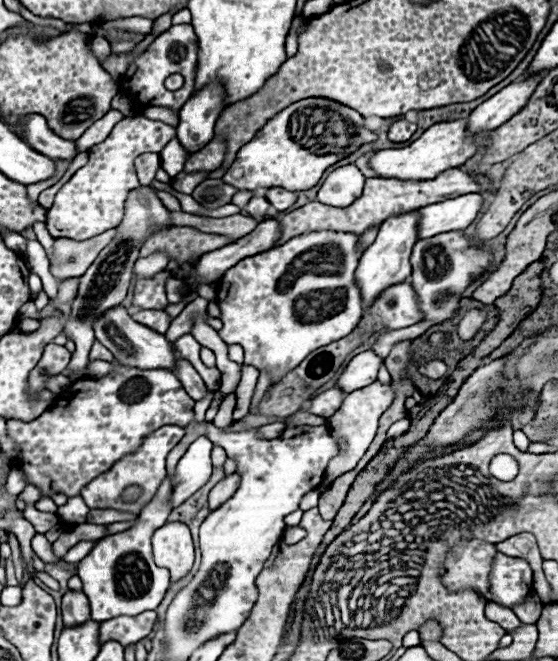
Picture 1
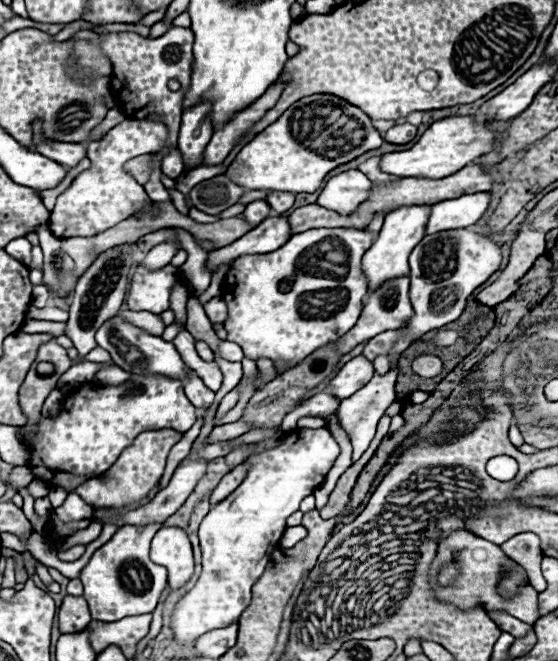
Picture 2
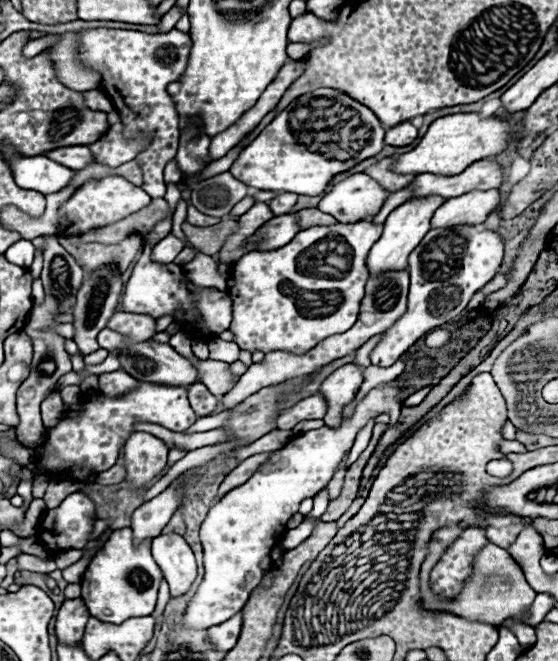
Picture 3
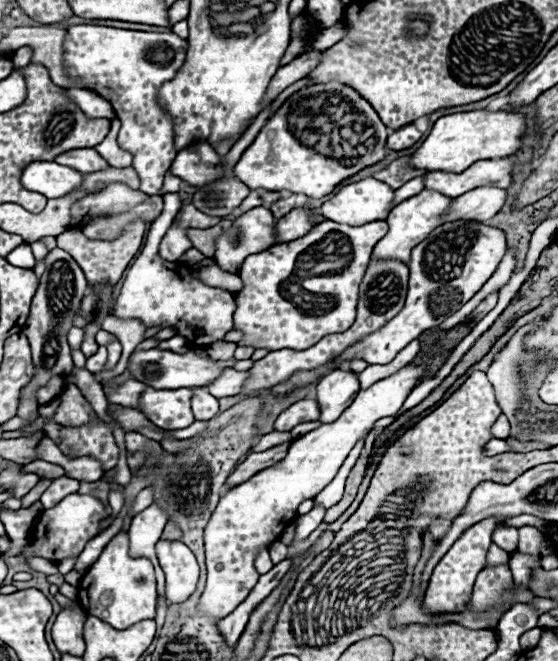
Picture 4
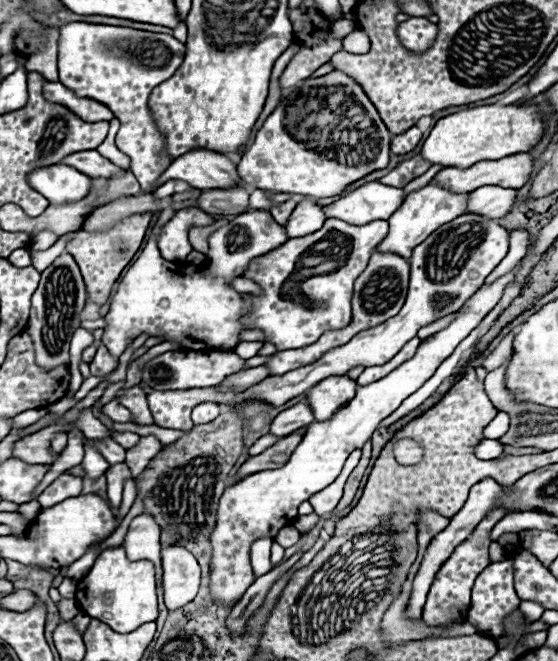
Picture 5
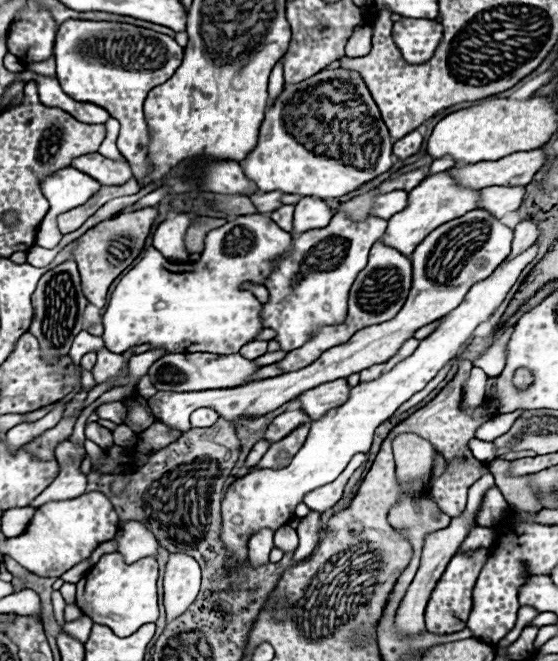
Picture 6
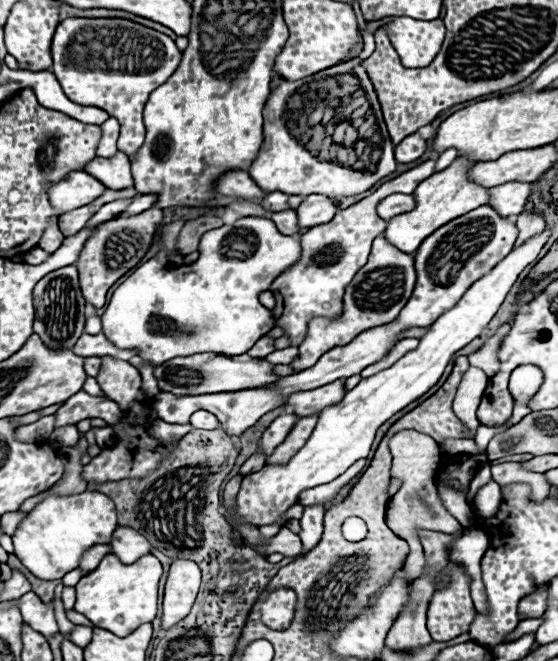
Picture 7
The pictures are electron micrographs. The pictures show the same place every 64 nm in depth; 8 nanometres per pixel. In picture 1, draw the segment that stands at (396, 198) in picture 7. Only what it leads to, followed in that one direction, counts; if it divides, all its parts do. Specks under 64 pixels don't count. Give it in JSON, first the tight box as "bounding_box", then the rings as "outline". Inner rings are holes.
{"bounding_box":[318,166,364,208],"outline":[[[342,166],[336,168],[326,176],[318,190],[318,200],[322,204],[346,208],[346,204],[352,204],[354,198],[362,196],[364,188],[364,176],[356,166]]]}

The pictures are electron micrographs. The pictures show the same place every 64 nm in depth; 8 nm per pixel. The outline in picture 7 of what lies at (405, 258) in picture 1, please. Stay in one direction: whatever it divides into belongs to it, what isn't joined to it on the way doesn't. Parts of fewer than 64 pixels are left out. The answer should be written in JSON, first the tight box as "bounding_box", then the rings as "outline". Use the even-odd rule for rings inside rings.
{"bounding_box":[384,156,490,254],"outline":[[[458,156],[452,162],[452,166],[422,180],[412,194],[416,200],[414,210],[410,210],[408,214],[398,214],[388,222],[388,228],[384,232],[386,240],[392,246],[396,246],[398,250],[402,250],[406,254],[414,254],[418,250],[418,246],[422,244],[422,240],[426,236],[430,236],[430,232],[434,232],[436,228],[440,228],[442,224],[448,224],[450,220],[454,220],[458,216],[464,216],[466,212],[470,212],[478,206],[484,206],[486,200],[490,200],[488,188],[482,188],[478,184],[468,182],[468,176],[466,176],[466,172],[472,168],[472,164],[474,164],[472,160],[464,160],[462,156]]]}

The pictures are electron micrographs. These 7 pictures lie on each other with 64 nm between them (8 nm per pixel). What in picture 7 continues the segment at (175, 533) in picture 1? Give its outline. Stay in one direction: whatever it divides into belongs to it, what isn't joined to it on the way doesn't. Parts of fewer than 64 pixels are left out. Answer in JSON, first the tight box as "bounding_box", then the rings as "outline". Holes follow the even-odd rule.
{"bounding_box":[162,560,200,628],"outline":[[[174,560],[168,570],[164,602],[162,602],[162,628],[174,626],[186,612],[190,612],[200,590],[200,568],[192,560]]]}

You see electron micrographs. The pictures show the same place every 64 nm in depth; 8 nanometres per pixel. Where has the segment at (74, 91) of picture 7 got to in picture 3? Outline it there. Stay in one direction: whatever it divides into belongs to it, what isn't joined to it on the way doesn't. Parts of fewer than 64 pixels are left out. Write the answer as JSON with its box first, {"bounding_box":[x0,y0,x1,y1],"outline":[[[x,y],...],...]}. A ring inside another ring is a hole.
{"bounding_box":[80,28,190,198],"outline":[[[90,28],[80,30],[80,60],[86,66],[102,72],[102,88],[114,102],[116,112],[122,116],[126,124],[126,136],[134,136],[138,132],[150,134],[152,144],[146,152],[138,154],[138,162],[144,170],[144,184],[152,198],[164,198],[166,184],[162,178],[162,170],[168,160],[176,156],[178,150],[178,112],[174,98],[166,92],[166,86],[174,80],[180,80],[188,66],[190,56],[190,34],[180,30],[170,30],[166,34],[144,34],[136,30],[108,30],[108,28]]]}

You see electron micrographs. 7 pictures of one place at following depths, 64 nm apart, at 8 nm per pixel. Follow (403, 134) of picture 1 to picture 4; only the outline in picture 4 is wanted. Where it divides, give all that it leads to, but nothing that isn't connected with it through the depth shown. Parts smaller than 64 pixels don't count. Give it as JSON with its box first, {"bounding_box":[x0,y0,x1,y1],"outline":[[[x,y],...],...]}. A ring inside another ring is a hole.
{"bounding_box":[386,124,422,150],"outline":[[[406,124],[406,126],[398,128],[398,130],[394,130],[394,132],[388,136],[386,144],[388,144],[388,148],[392,148],[392,150],[404,150],[404,148],[414,146],[414,144],[420,140],[420,136],[422,136],[422,134],[416,130],[414,124]]]}

